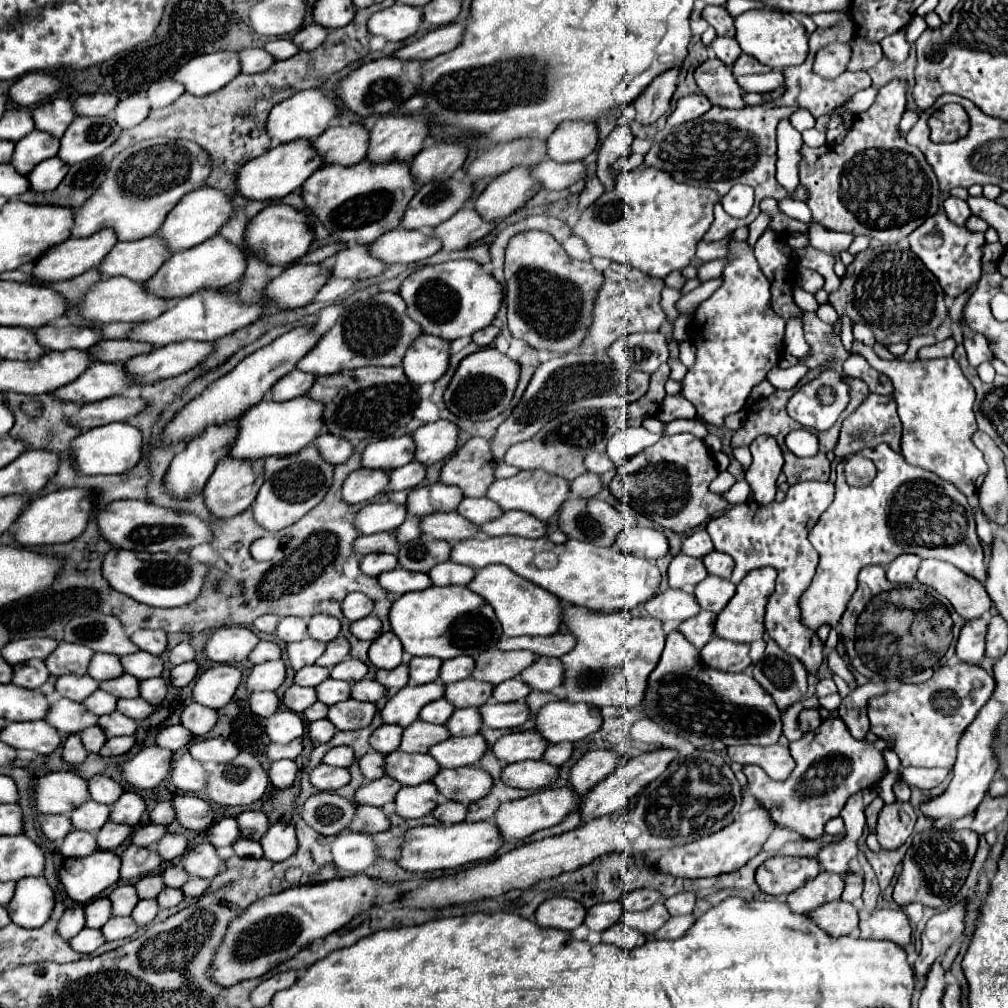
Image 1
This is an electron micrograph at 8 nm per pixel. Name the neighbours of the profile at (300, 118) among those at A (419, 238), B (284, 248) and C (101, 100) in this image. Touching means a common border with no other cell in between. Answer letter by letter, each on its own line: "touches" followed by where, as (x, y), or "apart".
A: apart
B: apart
C: apart

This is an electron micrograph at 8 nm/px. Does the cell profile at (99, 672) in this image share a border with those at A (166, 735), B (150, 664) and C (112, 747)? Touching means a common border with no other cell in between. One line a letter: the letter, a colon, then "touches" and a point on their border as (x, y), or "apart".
A: apart
B: touches (122, 665)
C: apart

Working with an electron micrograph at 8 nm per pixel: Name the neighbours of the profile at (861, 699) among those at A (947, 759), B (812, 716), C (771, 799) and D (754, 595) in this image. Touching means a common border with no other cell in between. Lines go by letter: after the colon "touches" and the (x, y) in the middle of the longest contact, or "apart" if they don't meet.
A: touches (867, 707)
B: apart
C: touches (848, 729)
D: apart

